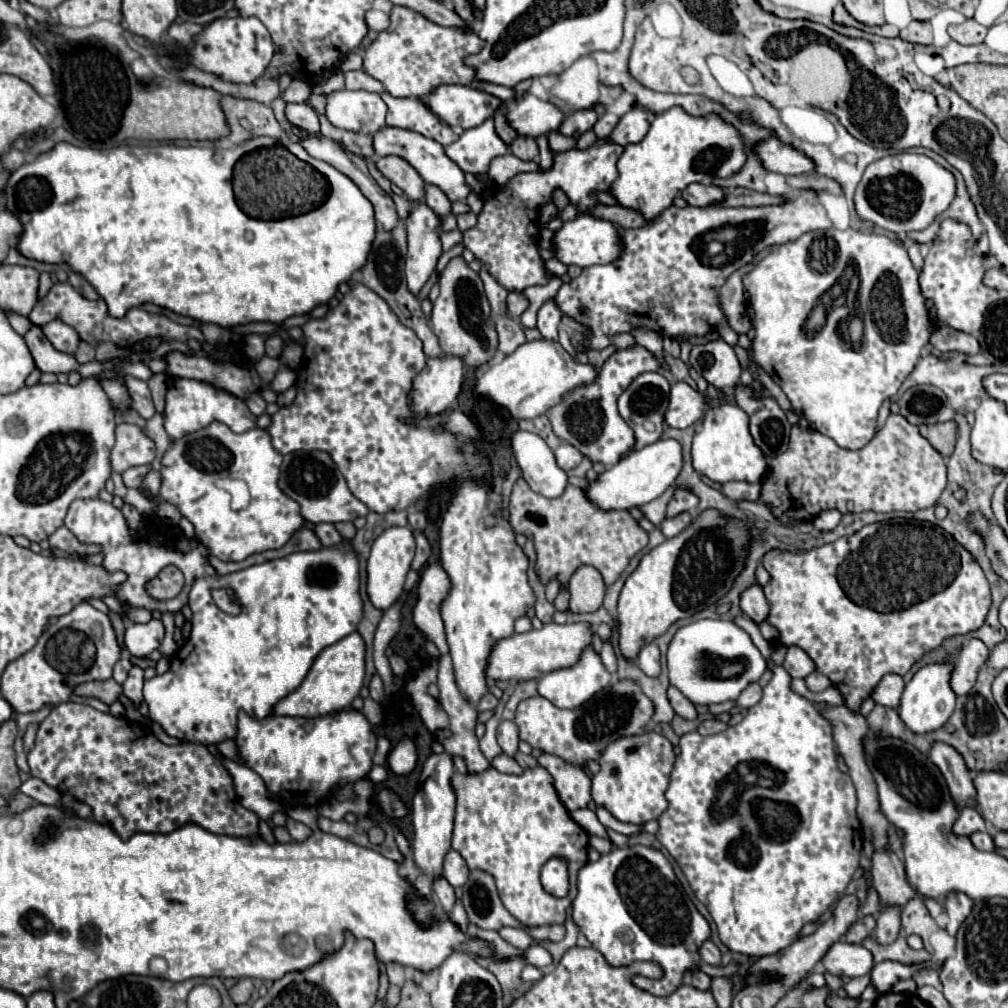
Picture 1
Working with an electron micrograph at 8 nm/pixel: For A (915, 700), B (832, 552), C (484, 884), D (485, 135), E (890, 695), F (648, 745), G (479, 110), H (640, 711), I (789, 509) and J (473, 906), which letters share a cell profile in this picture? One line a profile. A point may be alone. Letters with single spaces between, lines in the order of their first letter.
A
B
C J
D
E
F
G
H
I

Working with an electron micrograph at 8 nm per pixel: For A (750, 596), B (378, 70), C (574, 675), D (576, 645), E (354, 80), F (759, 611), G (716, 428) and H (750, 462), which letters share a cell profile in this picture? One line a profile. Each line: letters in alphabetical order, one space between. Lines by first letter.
A F
B
C
D
E
G H

